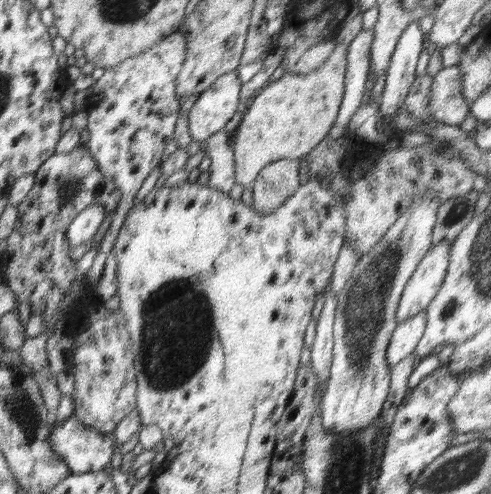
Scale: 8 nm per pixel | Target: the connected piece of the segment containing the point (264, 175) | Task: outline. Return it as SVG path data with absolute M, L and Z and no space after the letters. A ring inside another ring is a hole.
M283 159L264 167L254 179L253 206L256 213L268 215L275 210L300 186L298 169L300 160Z

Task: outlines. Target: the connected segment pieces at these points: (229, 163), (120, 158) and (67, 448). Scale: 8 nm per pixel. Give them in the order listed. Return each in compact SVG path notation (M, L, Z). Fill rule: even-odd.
M223 130L204 140L200 148L200 151L208 154L208 158L212 161L208 185L225 193L228 193L235 184L234 152L231 146L231 134Z
M178 30L143 53L122 61L116 67L105 69L104 74L96 79L92 95L88 98L92 100L90 104L94 104L88 110L89 152L102 174L110 176L121 192L121 200L115 208L110 227L87 272L90 287L96 287L100 281L106 258L134 205L133 200L142 182L162 162L163 149L173 140L182 104L176 98L176 78L183 67L186 41L187 36Z
M73 415L54 431L53 424L49 436L52 450L65 460L70 473L106 470L114 450L111 435L95 431Z

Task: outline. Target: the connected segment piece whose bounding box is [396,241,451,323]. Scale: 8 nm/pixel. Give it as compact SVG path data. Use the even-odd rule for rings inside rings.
M450 241L436 243L422 257L402 291L396 313L399 323L425 311L436 296L447 273L450 247Z

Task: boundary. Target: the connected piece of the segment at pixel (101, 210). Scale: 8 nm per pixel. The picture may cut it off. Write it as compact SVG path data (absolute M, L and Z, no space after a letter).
M95 202L92 206L86 207L71 221L67 229L65 238L68 239L70 246L77 247L95 238L108 212L101 202Z

